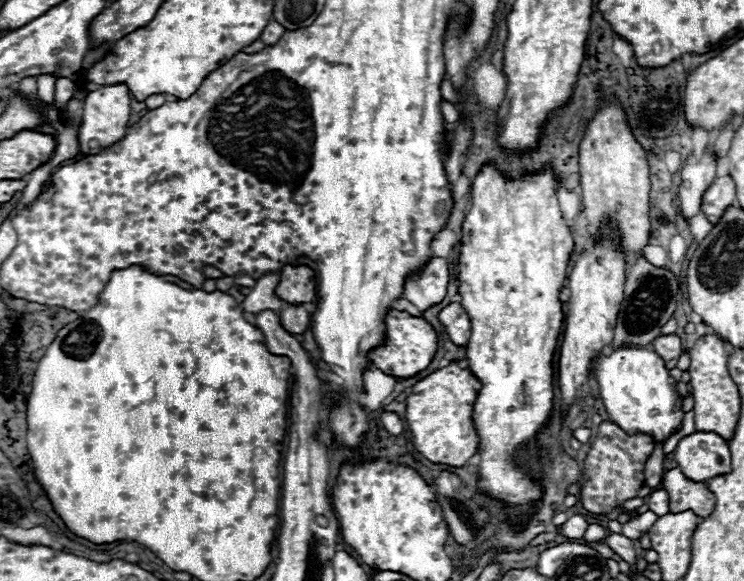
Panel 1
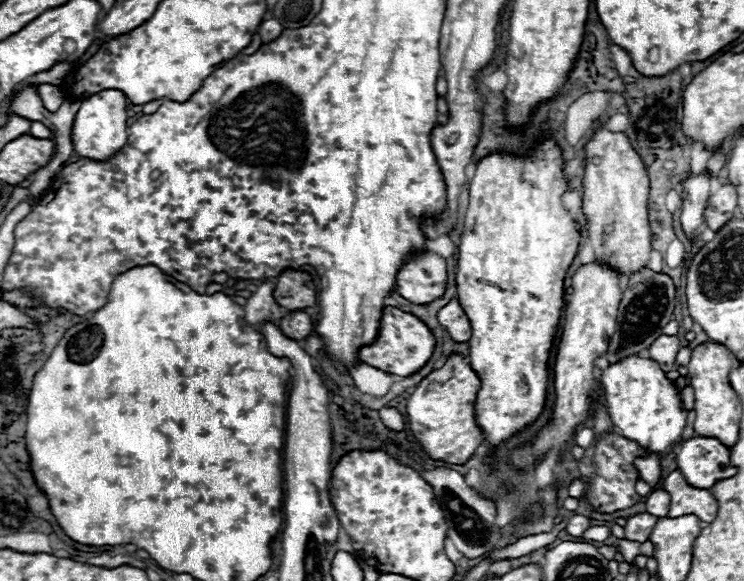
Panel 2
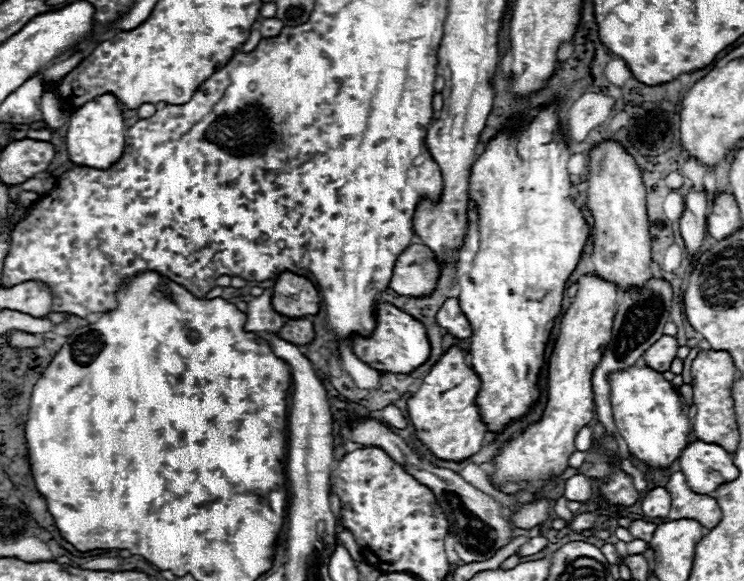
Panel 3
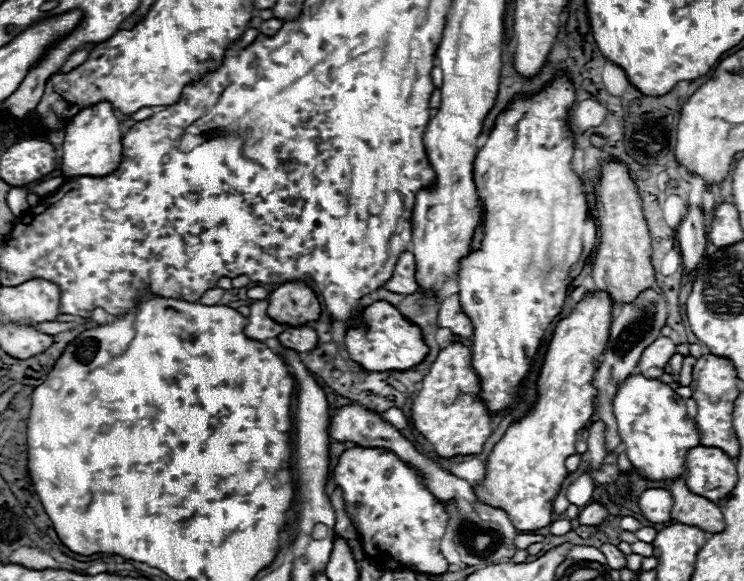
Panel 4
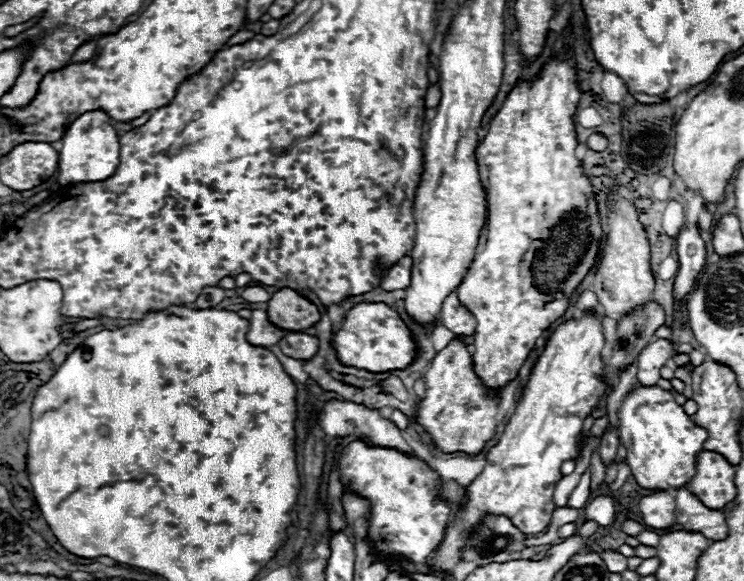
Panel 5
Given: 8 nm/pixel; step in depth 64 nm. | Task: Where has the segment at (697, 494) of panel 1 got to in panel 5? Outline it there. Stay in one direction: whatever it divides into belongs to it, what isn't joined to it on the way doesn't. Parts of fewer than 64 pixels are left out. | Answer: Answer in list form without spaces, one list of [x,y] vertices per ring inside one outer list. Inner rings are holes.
[[[678,488],[672,492],[676,500],[676,522],[682,528],[692,532],[700,532],[710,540],[724,540],[728,536],[728,526],[724,514],[720,510],[712,510],[704,506],[698,496],[694,496],[688,488]]]

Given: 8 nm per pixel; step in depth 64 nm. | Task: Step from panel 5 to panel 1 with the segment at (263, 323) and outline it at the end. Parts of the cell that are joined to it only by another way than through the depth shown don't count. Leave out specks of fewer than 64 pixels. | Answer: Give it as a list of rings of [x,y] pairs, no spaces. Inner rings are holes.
[[[268,272],[264,276],[260,276],[254,284],[254,288],[250,290],[250,294],[244,298],[244,304],[242,308],[256,314],[264,308],[272,308],[274,312],[280,312],[284,308],[284,300],[280,300],[276,296],[276,284],[280,280],[280,272]]]

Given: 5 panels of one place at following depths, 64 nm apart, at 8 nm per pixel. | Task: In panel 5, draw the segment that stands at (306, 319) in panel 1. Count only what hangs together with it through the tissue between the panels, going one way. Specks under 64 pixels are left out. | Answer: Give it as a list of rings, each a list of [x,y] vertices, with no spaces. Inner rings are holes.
[[[286,332],[286,336],[278,342],[280,350],[296,360],[310,360],[318,352],[318,338],[306,332]]]

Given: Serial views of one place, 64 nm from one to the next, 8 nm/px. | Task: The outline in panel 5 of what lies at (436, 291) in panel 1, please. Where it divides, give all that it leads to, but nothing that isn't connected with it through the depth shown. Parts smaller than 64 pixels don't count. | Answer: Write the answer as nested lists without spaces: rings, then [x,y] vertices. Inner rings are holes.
[[[402,256],[384,276],[380,288],[386,292],[394,292],[394,290],[406,290],[410,286],[410,278],[412,278],[412,258],[410,256]]]

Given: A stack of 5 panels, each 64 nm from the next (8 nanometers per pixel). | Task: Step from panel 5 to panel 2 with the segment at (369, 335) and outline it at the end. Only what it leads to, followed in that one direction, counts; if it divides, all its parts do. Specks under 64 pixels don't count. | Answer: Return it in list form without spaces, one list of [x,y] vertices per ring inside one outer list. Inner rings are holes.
[[[386,306],[382,312],[382,326],[380,326],[380,334],[376,338],[374,344],[360,348],[360,360],[368,366],[380,368],[388,374],[396,374],[396,376],[410,376],[414,372],[418,372],[432,356],[436,348],[436,340],[432,330],[414,314],[402,312],[398,308]]]

